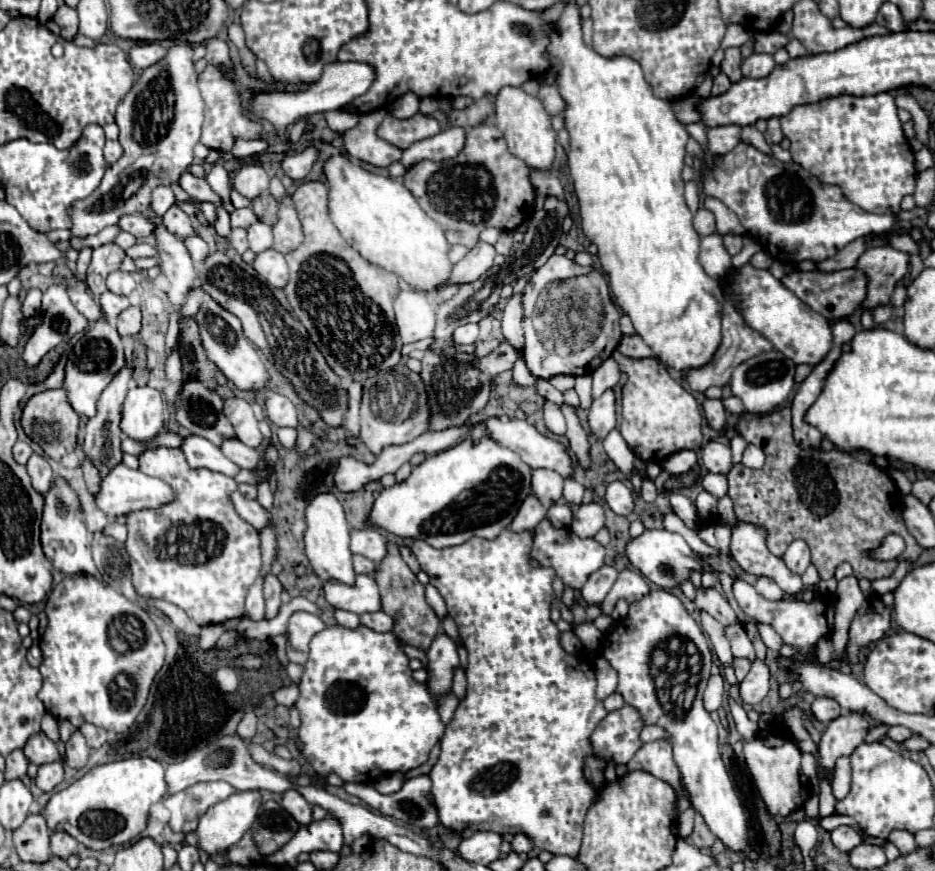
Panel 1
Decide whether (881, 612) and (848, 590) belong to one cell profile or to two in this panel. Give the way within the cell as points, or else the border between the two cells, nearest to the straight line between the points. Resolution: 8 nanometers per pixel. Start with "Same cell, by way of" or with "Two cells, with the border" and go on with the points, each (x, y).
Two cells, with the border (846, 651), (846, 647), (849, 641), (849, 630), (851, 627), (851, 622), (854, 621), (855, 616), (861, 609), (861, 606), (865, 603), (867, 596)

